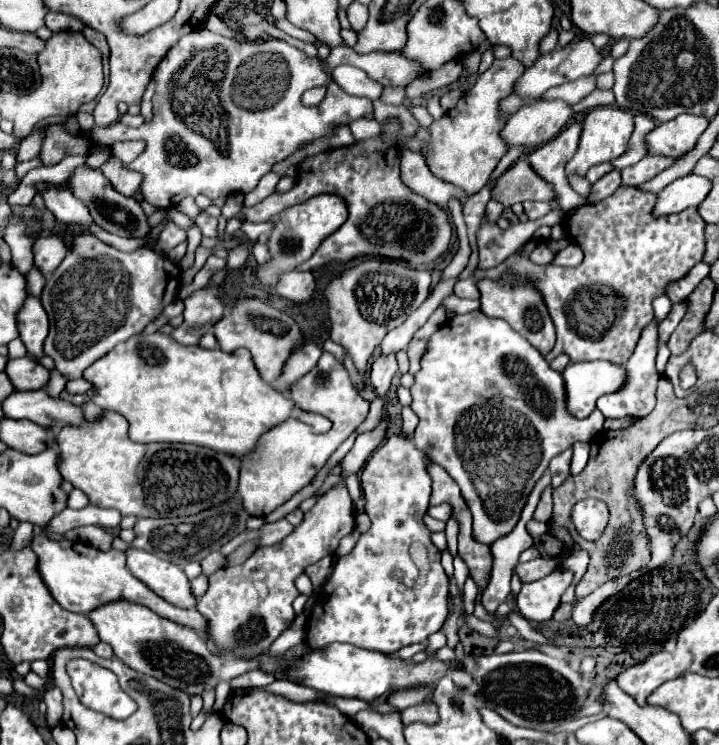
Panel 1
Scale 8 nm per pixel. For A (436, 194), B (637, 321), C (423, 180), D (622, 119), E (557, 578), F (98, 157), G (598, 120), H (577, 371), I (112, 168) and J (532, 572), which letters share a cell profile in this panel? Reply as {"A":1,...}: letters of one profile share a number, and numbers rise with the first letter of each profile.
{"A":1,"B":2,"C":1,"D":3,"E":4,"F":5,"G":3,"H":6,"I":7,"J":8}

